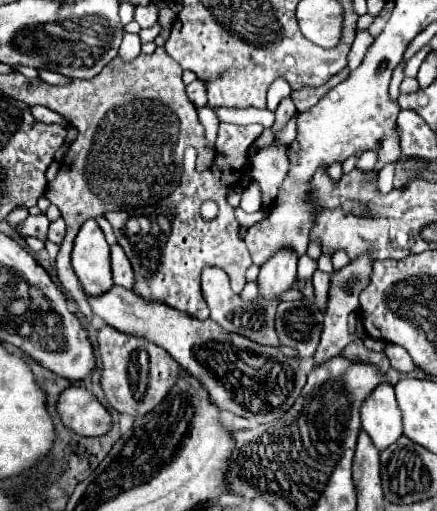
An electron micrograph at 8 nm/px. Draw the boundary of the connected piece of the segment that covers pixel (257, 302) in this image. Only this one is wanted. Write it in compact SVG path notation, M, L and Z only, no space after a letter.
M203 268L201 272L201 288L203 288L203 296L205 296L205 302L211 310L211 318L221 324L227 332L235 332L235 334L241 334L257 344L263 344L263 346L275 346L279 348L281 342L275 334L275 310L281 302L287 302L287 300L299 300L303 296L299 296L299 292L289 290L289 292L283 292L277 300L261 300L261 298L255 298L251 302L245 302L239 294L235 294L229 286L229 276L221 270L221 268Z

